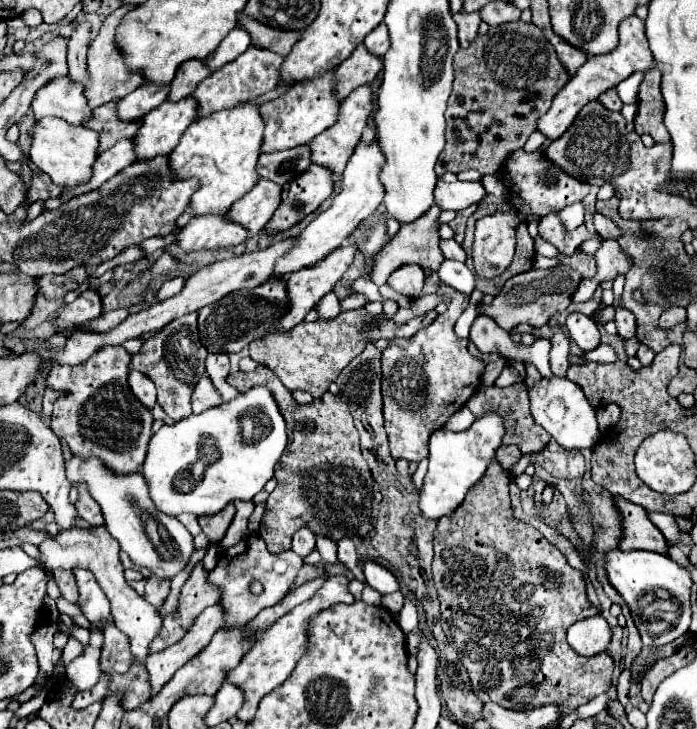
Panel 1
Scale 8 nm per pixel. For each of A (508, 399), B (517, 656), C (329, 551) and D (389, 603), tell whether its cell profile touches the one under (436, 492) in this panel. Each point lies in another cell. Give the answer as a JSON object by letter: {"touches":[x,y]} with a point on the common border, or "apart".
{"A":{"touches":[499,416]},"B":{"touches":[467,492]},"C":"apart","D":"apart"}

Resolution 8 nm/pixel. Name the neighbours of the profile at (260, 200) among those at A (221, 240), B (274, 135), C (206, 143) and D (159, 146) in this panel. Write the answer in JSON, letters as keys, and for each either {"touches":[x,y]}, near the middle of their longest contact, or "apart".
{"A":{"touches":[237,224]},"B":"apart","C":{"touches":[243,195]},"D":"apart"}

